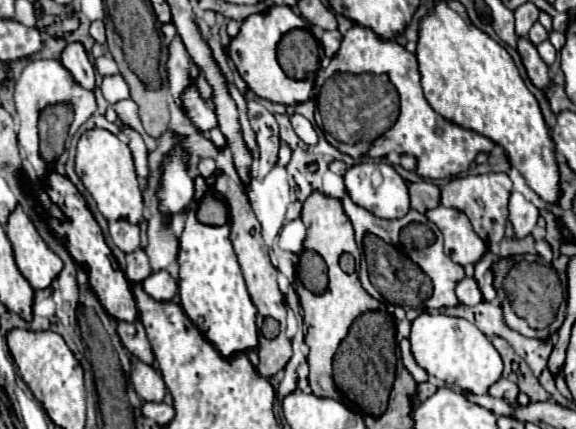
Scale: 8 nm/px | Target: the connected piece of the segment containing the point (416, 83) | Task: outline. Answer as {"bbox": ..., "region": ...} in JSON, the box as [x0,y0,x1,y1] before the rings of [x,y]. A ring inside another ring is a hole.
{"bbox":[318,25,494,179],"region":[[[354,25],[344,35],[342,47],[332,57],[330,65],[320,71],[318,83],[328,79],[336,71],[346,71],[348,73],[348,69],[354,75],[362,73],[388,75],[390,81],[396,85],[398,95],[400,95],[400,117],[398,117],[396,125],[392,125],[392,129],[388,129],[388,133],[384,133],[382,137],[378,137],[370,145],[370,149],[368,149],[370,157],[386,157],[390,151],[396,151],[400,155],[404,155],[404,153],[414,155],[414,157],[418,157],[416,173],[420,177],[424,177],[424,179],[444,179],[444,177],[468,171],[470,163],[474,161],[474,157],[478,153],[490,153],[494,149],[494,141],[490,141],[488,137],[484,137],[476,131],[464,129],[464,127],[444,119],[440,113],[436,113],[428,105],[428,101],[424,99],[422,87],[420,87],[420,71],[418,71],[416,57],[414,57],[414,53],[410,53],[408,49],[398,45],[396,41],[380,39],[372,29],[362,27],[362,25]],[[436,127],[442,129],[440,135],[436,133]]]}

